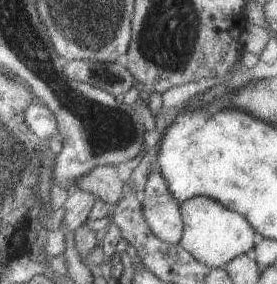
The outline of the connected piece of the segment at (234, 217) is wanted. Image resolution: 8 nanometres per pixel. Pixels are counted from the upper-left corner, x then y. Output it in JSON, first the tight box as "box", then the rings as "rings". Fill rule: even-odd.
{"box":[182,196,258,268],"rings":[[[198,196],[182,204],[187,225],[182,245],[198,261],[202,261],[210,267],[221,268],[226,263],[230,264],[237,257],[254,253],[258,230],[243,213],[231,210],[221,201],[208,196]]]}

